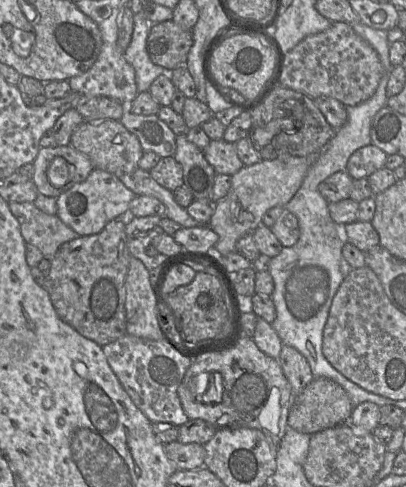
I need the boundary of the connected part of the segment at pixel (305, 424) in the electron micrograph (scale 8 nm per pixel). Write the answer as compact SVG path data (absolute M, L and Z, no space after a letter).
M314 378L299 394L293 396L287 425L300 433L312 435L348 423L353 408L348 394L340 385L327 378Z

